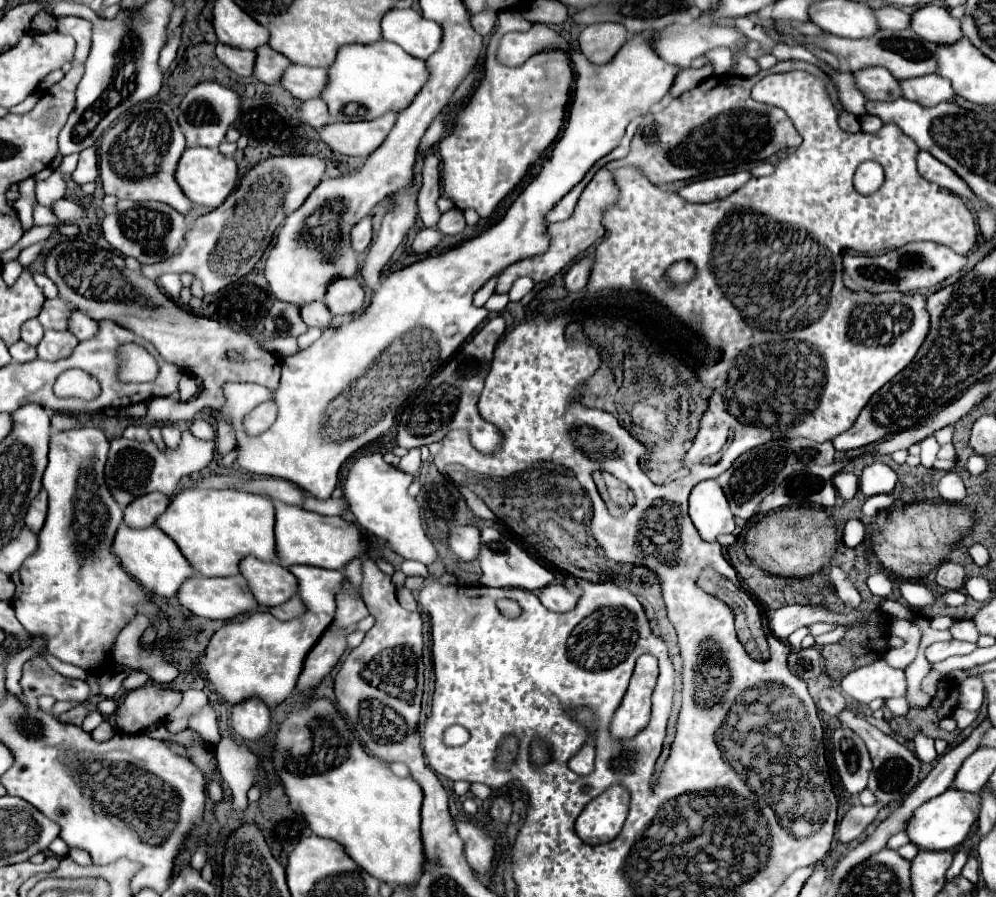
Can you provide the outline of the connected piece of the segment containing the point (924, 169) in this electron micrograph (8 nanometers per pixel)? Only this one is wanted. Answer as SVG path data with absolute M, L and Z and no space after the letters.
M920 151L916 155L916 163L918 163L918 171L920 171L920 175L924 179L940 185L942 189L948 189L950 193L954 193L954 195L958 195L962 199L976 199L976 195L966 185L966 181L962 177L958 177L948 165L934 159L928 151Z

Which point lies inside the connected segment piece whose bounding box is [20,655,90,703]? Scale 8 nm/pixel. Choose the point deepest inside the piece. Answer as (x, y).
(38, 678)

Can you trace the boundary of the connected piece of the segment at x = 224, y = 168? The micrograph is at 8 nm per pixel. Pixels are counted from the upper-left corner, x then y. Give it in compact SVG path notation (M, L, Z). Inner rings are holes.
M194 147L194 149L184 151L182 161L178 163L176 175L178 175L178 185L182 185L182 191L186 193L186 197L190 197L192 203L216 209L236 189L238 165L236 165L234 159L222 155L220 151L206 149L206 147Z

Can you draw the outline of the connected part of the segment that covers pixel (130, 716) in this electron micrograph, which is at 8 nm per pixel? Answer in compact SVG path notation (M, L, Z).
M144 685L144 687L130 691L116 711L116 723L126 733L140 733L150 723L168 717L182 699L182 693L162 689L160 685Z

